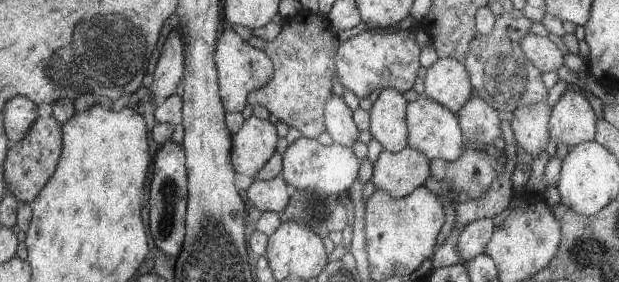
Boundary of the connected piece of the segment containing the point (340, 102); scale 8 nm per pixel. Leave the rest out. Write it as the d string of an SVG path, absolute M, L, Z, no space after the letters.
M332 96L324 107L326 131L336 144L352 149L359 141L359 128L352 118L353 111L340 96Z

